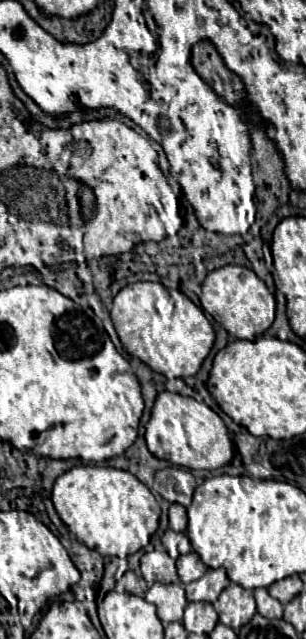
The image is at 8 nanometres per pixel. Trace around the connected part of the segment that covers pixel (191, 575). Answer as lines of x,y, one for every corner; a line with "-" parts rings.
195,551
187,553
187,555
179,555
177,559
177,575
181,583
191,583
197,581
201,575
205,575
207,565
199,559
199,555

